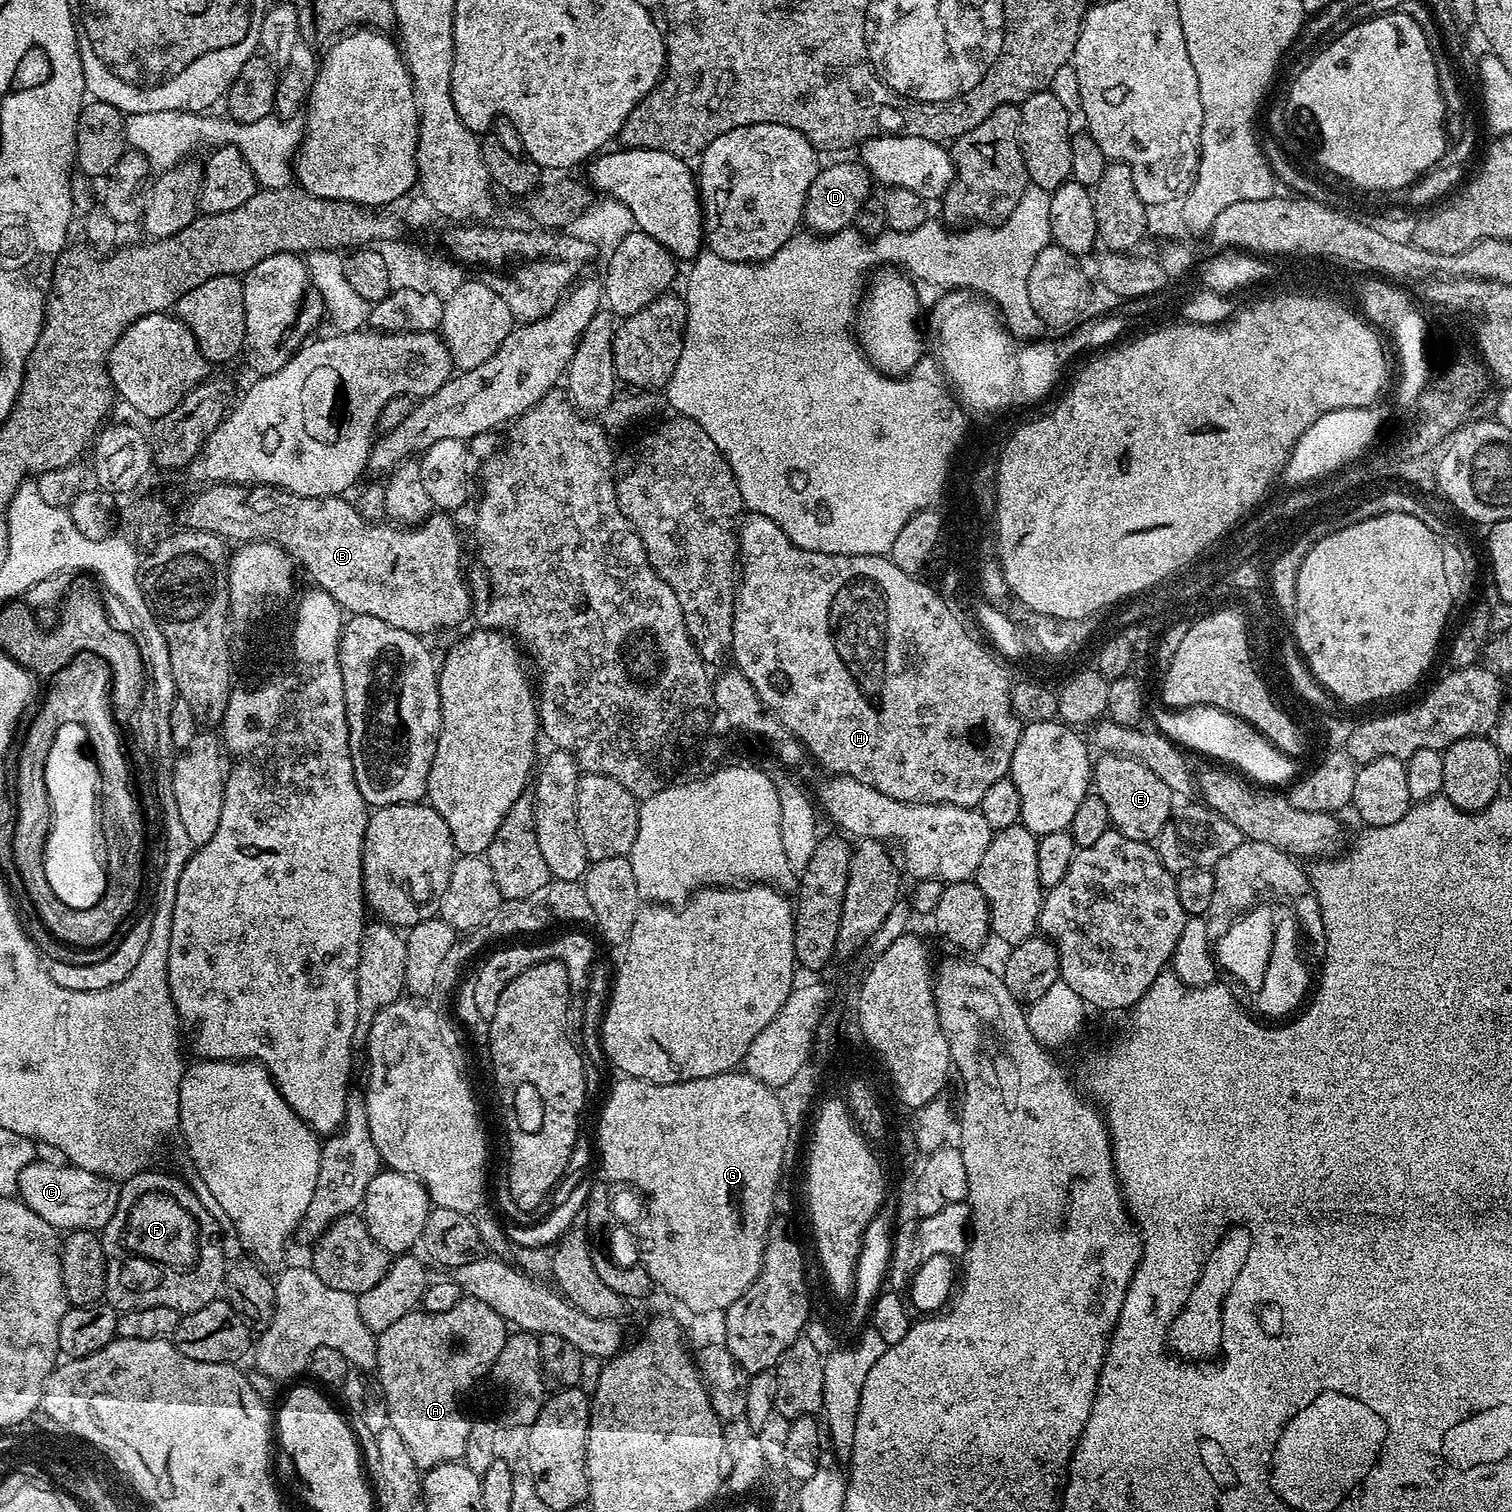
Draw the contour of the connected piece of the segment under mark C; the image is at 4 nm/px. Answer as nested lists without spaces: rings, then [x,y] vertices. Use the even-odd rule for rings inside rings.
[[[33,1162],[21,1170],[18,1196],[24,1201],[27,1208],[34,1210],[34,1214],[38,1214],[38,1218],[50,1222],[52,1228],[99,1233],[108,1225],[114,1210],[118,1206],[120,1190],[107,1176],[99,1176],[90,1170],[82,1170],[75,1166],[59,1168],[58,1166]]]

